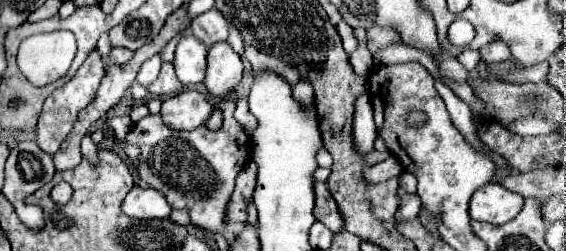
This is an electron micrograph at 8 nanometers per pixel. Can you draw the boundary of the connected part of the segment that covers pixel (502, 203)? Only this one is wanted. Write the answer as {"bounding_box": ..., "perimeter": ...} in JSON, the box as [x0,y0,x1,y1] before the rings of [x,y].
{"bounding_box":[470,182,522,224],"perimeter":[[[490,182],[478,188],[470,200],[470,218],[490,224],[510,222],[522,208],[522,196]]]}

